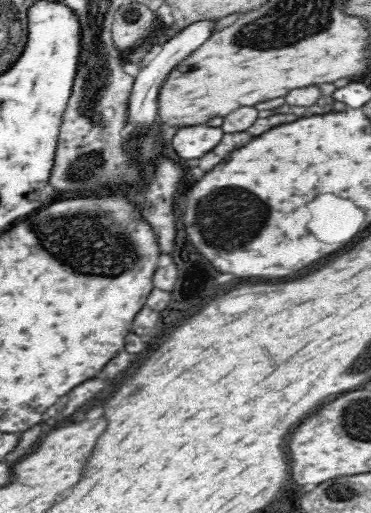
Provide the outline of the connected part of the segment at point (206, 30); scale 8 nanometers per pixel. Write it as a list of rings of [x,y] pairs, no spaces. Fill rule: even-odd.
[[[200,21],[200,23],[194,23],[194,25],[188,25],[188,27],[181,29],[172,39],[158,48],[157,51],[148,59],[138,71],[138,74],[133,83],[130,97],[128,97],[128,123],[132,123],[134,130],[131,135],[132,138],[141,134],[146,134],[151,126],[154,124],[154,117],[158,113],[158,95],[160,95],[160,87],[162,83],[166,81],[168,73],[180,63],[186,59],[186,55],[192,55],[192,51],[196,51],[210,35],[212,35],[212,27],[214,23],[206,23],[206,21]]]

